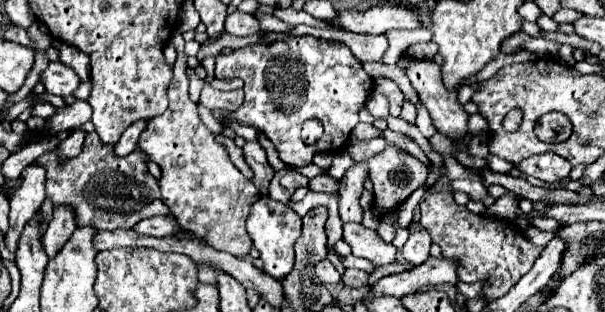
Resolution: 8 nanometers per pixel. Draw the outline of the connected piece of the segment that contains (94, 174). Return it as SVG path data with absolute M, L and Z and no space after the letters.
M90 132L78 156L62 160L56 146L42 154L34 164L46 170L46 196L54 206L70 204L70 208L74 208L78 226L90 224L98 230L116 230L132 228L144 218L170 216L170 208L166 208L160 196L158 182L148 172L148 162L150 158L140 148L124 158L114 156L114 146L102 144L98 134Z

